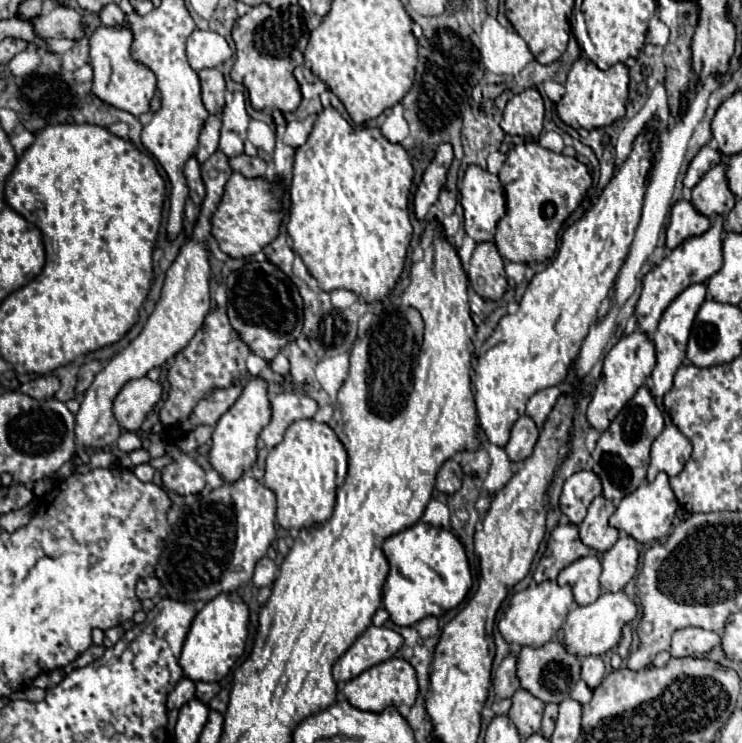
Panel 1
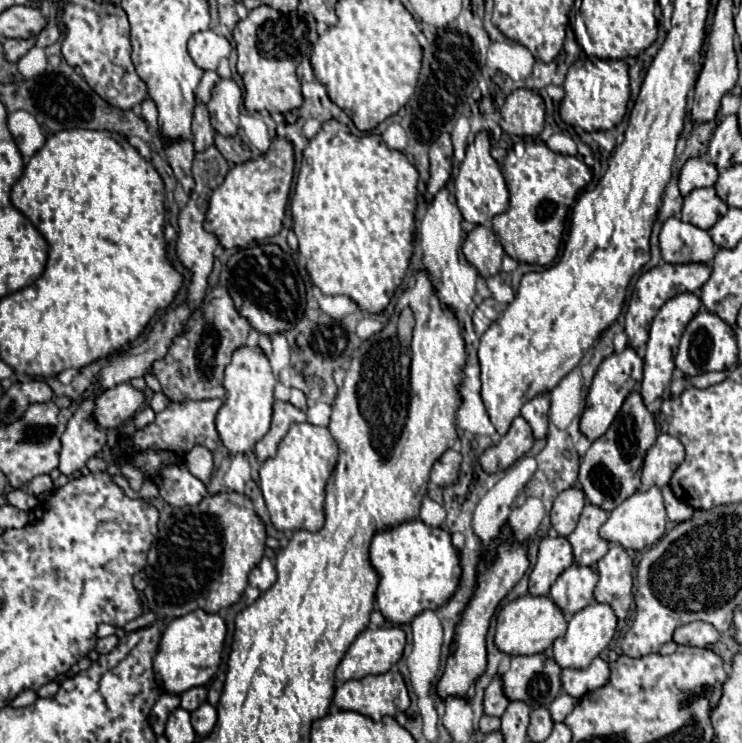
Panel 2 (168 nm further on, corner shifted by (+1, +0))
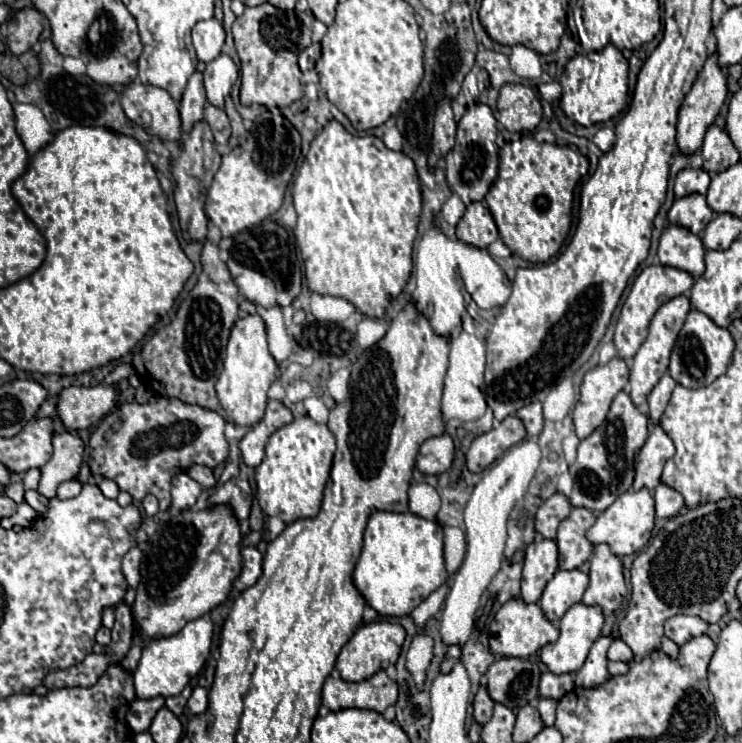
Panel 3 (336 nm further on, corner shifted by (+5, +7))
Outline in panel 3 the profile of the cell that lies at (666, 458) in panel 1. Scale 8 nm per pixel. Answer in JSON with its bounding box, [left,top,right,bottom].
[634,425,676,491]

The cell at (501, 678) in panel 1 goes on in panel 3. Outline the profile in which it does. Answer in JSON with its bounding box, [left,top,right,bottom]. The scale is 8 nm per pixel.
[474,685,494,723]

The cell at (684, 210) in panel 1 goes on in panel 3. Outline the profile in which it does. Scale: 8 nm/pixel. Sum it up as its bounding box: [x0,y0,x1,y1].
[658,225,704,277]

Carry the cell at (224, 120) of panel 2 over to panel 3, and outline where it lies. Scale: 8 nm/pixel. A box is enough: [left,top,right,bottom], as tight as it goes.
[204,53,238,109]

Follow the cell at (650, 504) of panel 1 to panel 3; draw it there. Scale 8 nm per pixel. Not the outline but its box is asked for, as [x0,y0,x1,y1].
[586,489,654,557]

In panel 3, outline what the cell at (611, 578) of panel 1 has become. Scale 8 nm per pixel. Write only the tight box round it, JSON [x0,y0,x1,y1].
[584,545,628,615]

